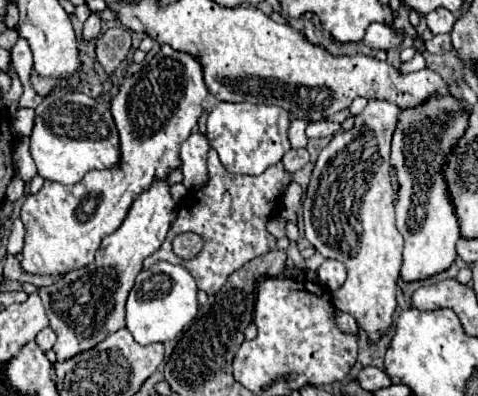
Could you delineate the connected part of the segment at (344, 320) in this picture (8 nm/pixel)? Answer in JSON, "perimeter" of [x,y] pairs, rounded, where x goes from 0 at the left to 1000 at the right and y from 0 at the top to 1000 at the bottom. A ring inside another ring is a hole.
{"perimeter":[[[701,778],[701,783],[697,783],[697,803],[701,803],[701,823],[705,823],[713,838],[738,843],[738,848],[751,843],[751,823],[747,823],[747,813],[743,813],[743,803],[738,803],[734,793],[709,788],[709,783]]]}

